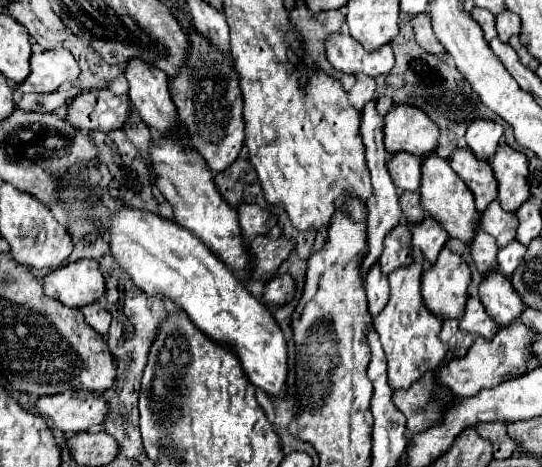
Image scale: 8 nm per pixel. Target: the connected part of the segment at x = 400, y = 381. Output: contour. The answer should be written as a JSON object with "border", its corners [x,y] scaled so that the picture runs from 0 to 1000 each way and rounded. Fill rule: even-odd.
{"border":[[[762,561],[740,578],[729,578],[725,591],[718,591],[721,638],[710,664],[696,681],[688,681],[688,698],[703,719],[703,737],[714,762],[714,801],[718,801],[721,835],[751,835],[762,818],[777,814],[792,792],[799,792],[803,784],[814,784],[828,749],[810,728],[814,685],[784,660],[780,638],[773,630],[777,582],[780,582],[780,570],[773,561]]]}

